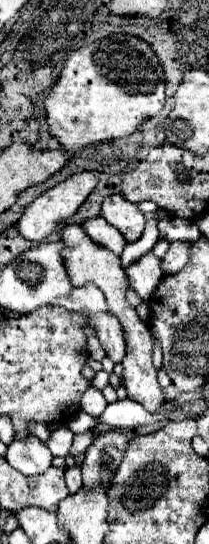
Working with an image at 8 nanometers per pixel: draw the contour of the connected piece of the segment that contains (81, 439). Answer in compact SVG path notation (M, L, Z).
M89 430L89 432L85 432L85 434L77 434L77 436L75 436L75 440L73 440L73 446L71 446L69 456L85 454L85 450L91 446L91 442L93 442L93 434L91 434L91 430Z

